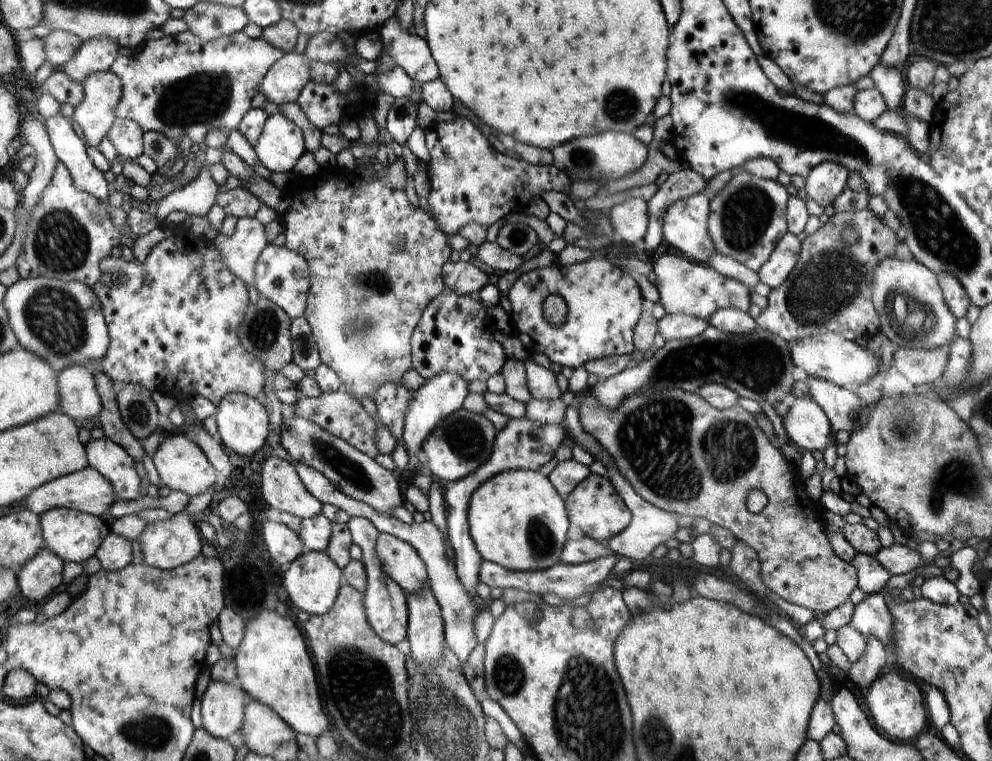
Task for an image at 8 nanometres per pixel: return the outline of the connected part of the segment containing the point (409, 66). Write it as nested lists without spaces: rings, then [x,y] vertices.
[[[396,16],[388,18],[377,32],[380,34],[383,49],[392,56],[395,65],[400,66],[410,78],[420,83],[440,78],[438,66],[432,58],[426,40],[418,34],[412,36],[402,30]]]

